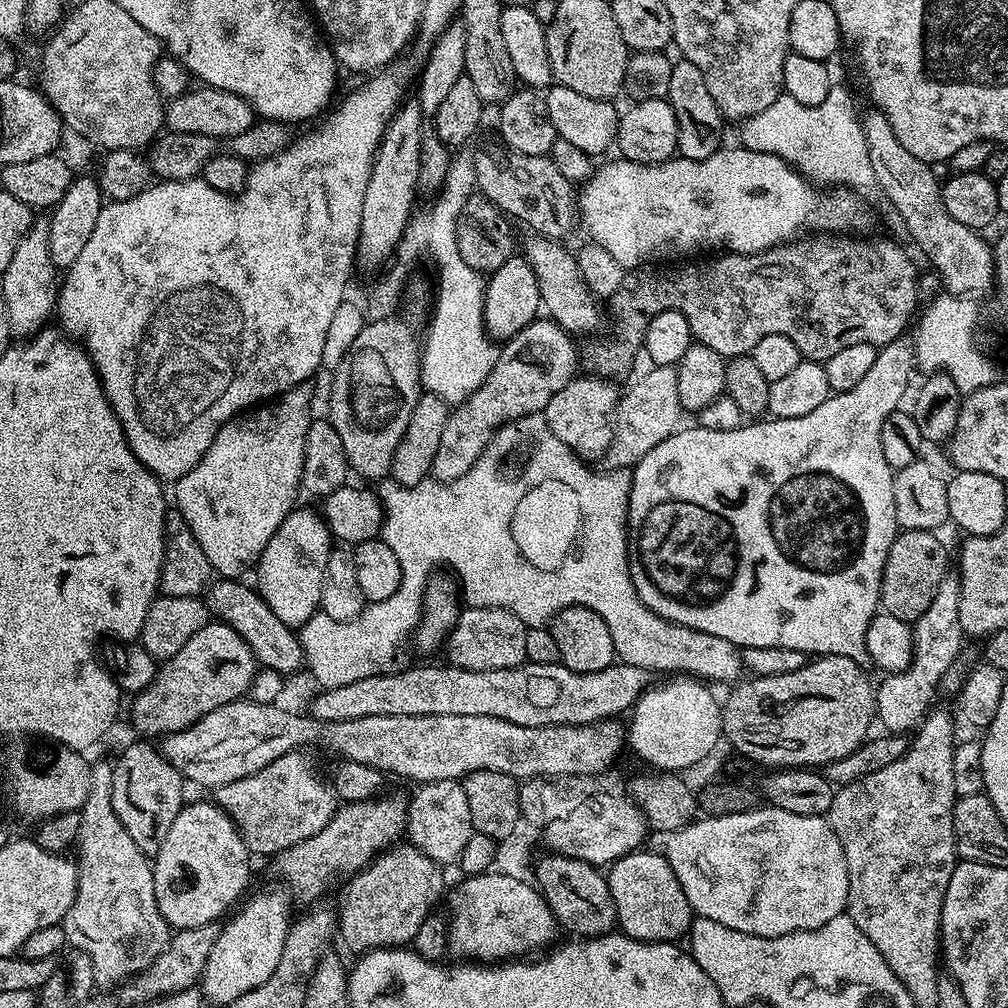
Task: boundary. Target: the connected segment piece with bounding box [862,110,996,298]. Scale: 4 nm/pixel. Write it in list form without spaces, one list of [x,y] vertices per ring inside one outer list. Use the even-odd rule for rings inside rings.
[[[871,110],[872,112],[863,113],[862,123],[864,125],[864,133],[866,134],[866,146],[870,150],[870,167],[874,170],[874,178],[876,179],[876,187],[882,193],[884,191],[884,200],[894,206],[894,210],[898,210],[898,214],[902,214],[902,222],[906,226],[908,231],[907,239],[913,240],[918,247],[924,251],[924,256],[929,260],[931,267],[934,269],[937,276],[940,277],[940,282],[945,293],[951,294],[957,298],[967,297],[969,294],[976,294],[972,292],[984,292],[993,287],[996,278],[996,258],[994,255],[994,248],[991,243],[987,244],[983,240],[981,233],[977,229],[971,228],[970,226],[962,226],[962,222],[956,221],[955,218],[950,218],[950,214],[946,210],[946,202],[942,202],[942,194],[940,193],[942,187],[941,177],[936,177],[937,169],[933,165],[922,162],[922,158],[914,158],[914,154],[910,154],[910,150],[906,150],[906,146],[902,146],[902,142],[898,142],[898,134],[894,134],[894,130],[890,126],[890,122],[886,122],[886,114],[882,114],[878,110]]]

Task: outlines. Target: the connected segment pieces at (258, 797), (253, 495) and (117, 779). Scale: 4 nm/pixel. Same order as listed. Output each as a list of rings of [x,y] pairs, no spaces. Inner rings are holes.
[[[297,750],[282,754],[270,766],[250,774],[246,778],[238,778],[238,782],[223,784],[215,789],[214,802],[234,822],[234,826],[240,831],[240,837],[253,857],[275,857],[284,852],[290,846],[318,834],[326,822],[336,813],[338,797],[329,781],[320,777],[320,768],[316,765],[313,753],[308,750]]]
[[[307,383],[299,384],[283,396],[223,424],[194,470],[175,481],[177,511],[186,518],[207,561],[219,577],[237,579],[244,570],[249,571],[259,561],[262,550],[277,532],[278,526],[296,506],[296,495],[302,492],[300,479],[306,430],[310,430],[313,419],[312,389]]]
[[[140,742],[144,744],[132,744],[117,760],[112,764],[112,806],[114,814],[118,816],[118,822],[122,822],[122,826],[126,828],[126,834],[130,834],[130,838],[134,838],[134,846],[138,846],[138,850],[142,850],[145,856],[155,857],[156,851],[162,846],[162,838],[166,838],[170,826],[174,822],[174,818],[178,818],[181,808],[186,803],[184,797],[184,787],[186,781],[180,775],[178,770],[174,770],[164,757],[164,753],[159,747],[150,745],[148,742]]]

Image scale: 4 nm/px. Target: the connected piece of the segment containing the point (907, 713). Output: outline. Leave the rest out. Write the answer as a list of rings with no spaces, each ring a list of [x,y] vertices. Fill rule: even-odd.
[[[949,574],[942,578],[942,586],[938,586],[938,594],[934,594],[934,602],[926,606],[922,618],[918,618],[912,624],[912,641],[914,650],[912,651],[912,661],[906,670],[894,672],[883,677],[884,681],[878,684],[875,689],[876,694],[876,715],[885,733],[888,734],[908,734],[919,725],[920,721],[928,715],[933,707],[932,699],[936,696],[936,688],[941,687],[944,681],[946,670],[950,670],[957,663],[960,656],[960,647],[966,643],[966,637],[962,630],[962,622],[958,620],[958,600],[960,598],[960,577],[956,574]]]

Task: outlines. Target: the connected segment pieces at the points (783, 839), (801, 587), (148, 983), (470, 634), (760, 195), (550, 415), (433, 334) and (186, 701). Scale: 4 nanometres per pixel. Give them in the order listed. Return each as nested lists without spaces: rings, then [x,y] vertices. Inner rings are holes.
[[[768,804],[757,806],[750,811],[744,811],[742,814],[698,818],[686,827],[679,828],[676,831],[651,831],[644,846],[648,852],[658,853],[666,858],[696,916],[710,918],[714,922],[721,922],[722,925],[729,926],[732,930],[738,930],[739,933],[754,934],[756,937],[782,937],[788,933],[808,932],[810,929],[817,929],[818,926],[830,922],[831,918],[841,915],[847,907],[849,872],[846,870],[845,851],[842,850],[841,840],[834,834],[827,819],[820,816],[792,814],[789,811],[774,808]]]
[[[905,334],[905,335],[902,335],[902,336],[899,336],[899,338],[897,338],[897,340],[891,340],[891,342],[890,342],[890,343],[888,343],[888,344],[885,344],[885,345],[883,345],[883,347],[881,347],[881,348],[880,348],[880,349],[879,349],[879,351],[877,351],[877,353],[876,353],[876,357],[875,357],[875,358],[874,358],[874,366],[870,366],[870,370],[866,370],[866,374],[865,374],[865,376],[864,376],[864,377],[863,377],[863,378],[861,378],[861,380],[859,380],[859,381],[858,381],[858,386],[854,386],[854,387],[852,387],[852,388],[851,388],[851,390],[846,390],[846,391],[845,391],[845,392],[837,392],[837,393],[835,393],[835,394],[832,394],[832,395],[829,395],[829,397],[828,397],[828,400],[827,400],[827,401],[826,401],[826,402],[822,402],[822,406],[817,406],[817,407],[816,407],[816,409],[815,409],[815,410],[810,410],[810,414],[802,414],[802,418],[782,418],[782,419],[781,419],[781,420],[778,420],[778,419],[775,419],[775,418],[764,418],[764,419],[761,419],[761,420],[760,420],[760,421],[762,421],[762,422],[761,422],[761,424],[754,424],[754,423],[758,423],[758,422],[748,422],[748,423],[745,423],[745,424],[744,424],[744,425],[743,425],[743,426],[741,426],[741,427],[738,427],[738,428],[735,428],[735,429],[734,429],[734,430],[706,430],[706,429],[705,429],[705,428],[702,428],[702,427],[699,427],[699,426],[693,426],[693,428],[688,428],[688,429],[686,429],[686,430],[685,430],[685,428],[684,428],[684,429],[683,429],[683,430],[677,430],[677,431],[675,431],[675,432],[674,432],[674,433],[673,433],[673,435],[672,435],[672,436],[670,436],[670,437],[668,437],[668,438],[666,438],[666,440],[665,440],[665,441],[664,441],[664,442],[659,442],[659,443],[658,443],[658,446],[655,446],[655,447],[654,447],[654,448],[653,448],[653,449],[652,449],[652,450],[650,450],[650,452],[649,452],[649,453],[648,453],[648,454],[646,454],[646,456],[645,456],[645,457],[644,457],[644,458],[642,458],[642,460],[641,460],[641,461],[639,461],[639,462],[637,462],[637,464],[636,464],[636,466],[635,466],[635,467],[634,467],[634,468],[632,468],[632,469],[631,469],[631,473],[632,473],[632,485],[631,485],[631,486],[630,486],[630,490],[629,490],[629,491],[628,491],[628,523],[627,523],[627,525],[626,525],[626,527],[627,527],[627,529],[628,529],[628,578],[629,578],[629,581],[630,581],[630,588],[631,588],[631,591],[634,591],[634,592],[636,592],[636,593],[637,593],[637,594],[638,594],[638,598],[639,598],[639,599],[640,599],[640,601],[641,601],[641,602],[643,602],[643,604],[645,604],[645,606],[647,606],[647,608],[649,608],[649,609],[650,609],[650,610],[654,610],[654,614],[658,614],[658,615],[659,615],[659,616],[661,616],[661,618],[663,618],[663,619],[664,619],[664,620],[668,620],[668,621],[670,621],[670,623],[672,623],[672,624],[681,624],[681,625],[682,625],[682,626],[686,626],[686,627],[687,627],[687,628],[693,628],[693,629],[694,629],[694,630],[698,630],[698,631],[699,631],[699,632],[705,632],[705,633],[706,633],[706,634],[714,634],[714,638],[726,638],[726,642],[730,642],[730,643],[731,643],[731,644],[735,644],[735,645],[736,645],[736,647],[737,647],[737,648],[739,648],[739,649],[741,649],[741,650],[743,650],[743,649],[745,649],[745,648],[749,648],[749,647],[750,647],[750,646],[787,646],[787,647],[788,647],[788,648],[789,648],[789,650],[802,650],[802,651],[803,651],[803,652],[807,652],[807,653],[809,653],[809,654],[811,654],[811,655],[812,655],[812,656],[813,656],[813,657],[816,657],[816,658],[819,658],[819,657],[821,657],[821,656],[845,656],[845,657],[846,657],[846,658],[850,658],[850,659],[851,659],[851,660],[854,660],[854,661],[857,661],[857,662],[860,662],[860,661],[863,661],[863,660],[864,660],[864,659],[865,659],[865,656],[866,656],[866,653],[865,653],[865,651],[864,651],[864,643],[865,643],[865,642],[866,642],[866,630],[867,630],[867,629],[868,629],[868,627],[869,627],[869,626],[870,626],[870,622],[871,622],[871,621],[872,621],[872,619],[873,619],[873,618],[874,618],[874,617],[876,617],[876,615],[878,615],[878,609],[879,609],[879,608],[880,608],[880,587],[881,587],[881,586],[882,586],[882,570],[883,570],[883,569],[884,569],[884,567],[885,567],[885,566],[886,566],[886,554],[890,554],[890,546],[891,546],[891,545],[892,545],[892,543],[893,543],[893,542],[894,542],[894,538],[895,538],[895,537],[896,537],[896,533],[897,533],[897,531],[898,531],[898,525],[897,525],[897,523],[896,523],[896,515],[895,515],[895,514],[894,514],[894,486],[893,486],[893,485],[892,485],[892,478],[893,478],[893,475],[894,475],[894,469],[892,469],[892,467],[891,467],[891,466],[890,466],[890,462],[886,462],[886,454],[882,454],[882,422],[886,422],[886,418],[890,418],[890,414],[891,414],[891,413],[892,413],[892,412],[895,412],[895,411],[897,411],[897,409],[899,409],[899,408],[900,408],[900,407],[901,407],[901,405],[903,405],[903,404],[900,404],[900,403],[902,403],[902,402],[903,402],[903,400],[904,400],[904,395],[906,395],[906,394],[907,394],[907,392],[908,392],[908,379],[910,379],[910,378],[911,378],[911,376],[912,376],[912,368],[913,368],[913,372],[914,372],[914,365],[915,365],[915,364],[916,364],[916,341],[915,341],[915,339],[913,339],[913,337],[912,337],[912,336],[911,336],[911,335],[908,335],[908,334]]]
[[[219,923],[179,929],[169,939],[166,950],[162,950],[153,958],[152,965],[133,976],[119,989],[121,998],[128,1004],[140,1004],[143,1000],[151,1002],[157,998],[170,996],[173,992],[181,992],[184,988],[193,987],[199,981],[200,975],[204,973],[206,958],[210,954],[220,930]]]
[[[465,607],[456,619],[452,631],[448,633],[446,649],[447,663],[453,668],[465,668],[481,672],[482,670],[506,670],[526,661],[526,634],[528,625],[505,608],[469,608]]]
[[[721,146],[717,152],[710,154],[710,158],[701,160],[677,155],[660,164],[639,164],[616,158],[613,164],[604,164],[601,168],[599,165],[583,181],[584,189],[579,189],[579,223],[582,228],[584,224],[585,230],[592,235],[589,237],[602,246],[602,250],[610,250],[614,260],[625,270],[656,266],[661,262],[680,262],[713,250],[754,254],[767,248],[777,248],[807,232],[863,233],[860,231],[868,224],[868,208],[857,193],[838,187],[821,190],[774,154],[762,154],[743,146],[728,147]]]
[[[588,374],[582,376],[573,378],[569,384],[562,386],[562,390],[558,390],[558,394],[554,394],[554,398],[550,398],[542,415],[548,423],[549,430],[562,443],[568,445],[577,456],[600,458],[610,446],[615,408],[622,392],[620,388],[616,389],[612,385],[615,383],[611,379],[593,378]]]
[[[456,156],[452,165],[448,167],[448,173],[444,183],[440,185],[435,193],[436,201],[429,208],[421,207],[419,211],[409,220],[404,233],[397,244],[394,253],[395,259],[408,264],[411,260],[420,260],[423,256],[429,256],[432,264],[436,267],[436,284],[434,280],[434,300],[436,305],[432,308],[432,321],[428,324],[428,333],[422,336],[422,351],[420,353],[420,383],[424,392],[432,392],[438,398],[442,398],[449,406],[461,404],[465,398],[494,370],[494,362],[498,358],[500,348],[497,341],[493,340],[484,329],[484,285],[485,277],[475,272],[458,254],[458,240],[456,238],[456,223],[460,221],[465,211],[464,203],[474,196],[474,181],[476,175],[472,169],[472,156]]]
[[[219,622],[206,623],[178,654],[157,667],[155,678],[141,692],[131,697],[132,724],[144,738],[163,738],[171,732],[186,730],[210,714],[210,710],[241,699],[257,671],[250,646],[242,642],[238,633]]]

